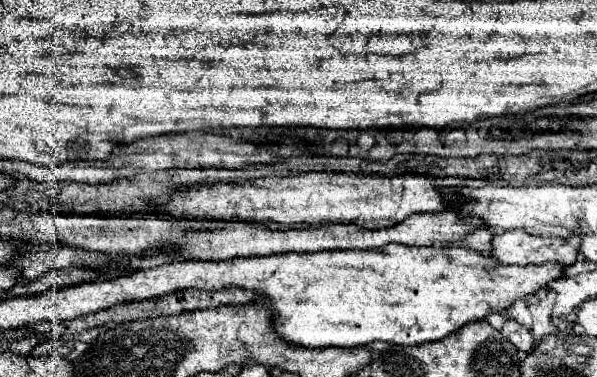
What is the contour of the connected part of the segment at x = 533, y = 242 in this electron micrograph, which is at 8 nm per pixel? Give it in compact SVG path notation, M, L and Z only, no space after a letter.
M508 230L494 236L492 256L502 264L544 264L560 262L570 266L576 262L580 248L578 236L570 238L546 238L534 236L524 230Z

